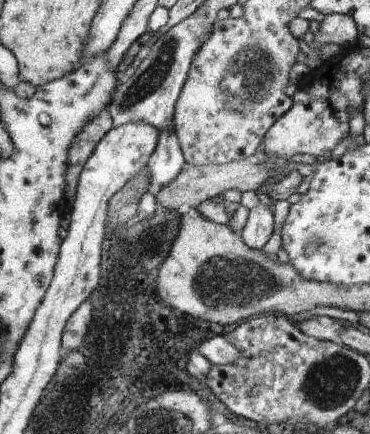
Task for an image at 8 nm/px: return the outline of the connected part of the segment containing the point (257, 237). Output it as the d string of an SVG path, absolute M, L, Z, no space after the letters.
M258 205L250 210L249 220L242 232L243 240L250 248L261 249L271 238L275 228L275 216L267 208L268 206Z

